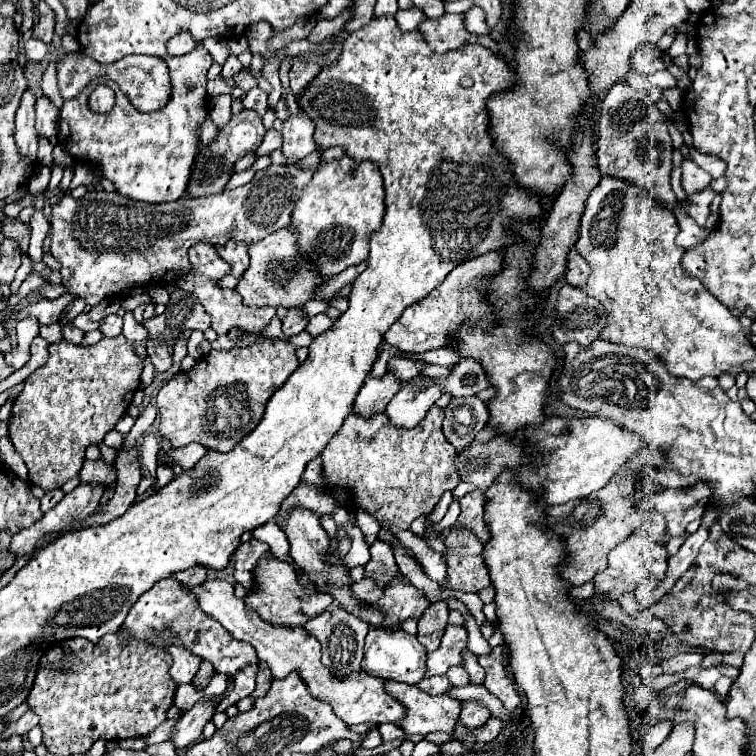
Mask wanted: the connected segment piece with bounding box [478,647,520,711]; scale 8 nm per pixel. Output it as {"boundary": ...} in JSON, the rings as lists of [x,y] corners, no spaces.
{"boundary":[[[494,647],[488,657],[478,657],[478,663],[486,671],[486,681],[484,681],[486,689],[494,697],[498,697],[508,711],[514,711],[516,707],[520,707],[520,695],[506,671],[504,647]]]}

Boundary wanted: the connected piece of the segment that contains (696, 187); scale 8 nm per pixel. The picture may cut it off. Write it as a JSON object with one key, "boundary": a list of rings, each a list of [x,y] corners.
{"boundary":[[[684,159],[682,161],[682,187],[692,193],[692,191],[700,191],[704,187],[708,187],[712,183],[712,177],[702,171],[694,161]]]}

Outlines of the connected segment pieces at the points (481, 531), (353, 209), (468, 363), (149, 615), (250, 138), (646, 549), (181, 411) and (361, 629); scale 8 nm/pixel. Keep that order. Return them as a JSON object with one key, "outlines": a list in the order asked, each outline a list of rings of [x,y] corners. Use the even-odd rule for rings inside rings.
{"outlines":[[[[472,491],[468,495],[464,495],[460,499],[460,517],[458,521],[454,523],[456,529],[468,529],[468,531],[474,531],[474,535],[486,545],[490,541],[490,531],[488,531],[488,525],[484,521],[484,505],[486,505],[486,497],[482,491]]],[[[342,157],[336,161],[330,161],[322,165],[312,181],[304,187],[302,197],[296,201],[296,209],[292,213],[292,225],[296,227],[298,233],[298,245],[302,245],[302,251],[314,259],[314,265],[318,273],[324,277],[338,275],[350,265],[360,265],[362,261],[368,259],[370,251],[370,235],[380,229],[384,217],[384,183],[382,175],[376,163],[364,161],[364,163],[354,163],[350,157]]],[[[470,357],[454,365],[446,379],[430,379],[430,377],[416,375],[414,379],[410,379],[410,383],[414,389],[426,389],[430,385],[438,385],[442,393],[448,393],[450,397],[468,397],[490,387],[490,381],[486,379],[486,371],[476,359]]],[[[170,577],[160,579],[152,585],[152,589],[142,593],[140,599],[128,611],[128,617],[124,619],[124,625],[120,627],[118,635],[126,639],[146,641],[150,645],[154,645],[156,641],[170,645],[172,637],[180,637],[186,649],[210,661],[218,673],[234,675],[236,689],[221,700],[216,707],[216,713],[225,712],[229,706],[248,697],[256,687],[256,671],[258,671],[256,651],[242,641],[234,641],[234,637],[230,637],[230,633],[222,625],[218,625],[218,621],[214,621],[212,617],[206,617],[206,613],[202,613],[202,609],[198,607],[196,597],[188,593],[186,585],[178,583],[176,579],[170,579]]],[[[242,111],[238,115],[232,115],[230,121],[218,129],[218,135],[214,139],[214,143],[208,147],[200,147],[194,165],[192,165],[192,173],[190,173],[190,181],[186,187],[186,195],[188,197],[208,197],[208,195],[218,195],[224,191],[224,187],[228,185],[230,177],[234,175],[234,163],[244,157],[250,151],[256,151],[258,145],[262,143],[266,129],[262,125],[262,119],[258,117],[258,113],[254,111]],[[208,151],[212,157],[208,157]]],[[[638,527],[626,541],[622,541],[616,549],[610,551],[610,555],[608,555],[610,567],[604,573],[598,573],[594,577],[596,589],[606,593],[606,599],[616,601],[620,595],[624,595],[628,591],[634,591],[642,581],[646,581],[650,577],[654,581],[662,581],[664,571],[666,571],[666,561],[668,561],[666,543],[668,543],[668,533],[664,533],[662,539],[658,541],[644,527]]],[[[264,339],[262,343],[234,347],[232,351],[210,351],[192,371],[178,373],[158,391],[158,431],[174,449],[196,441],[208,449],[226,451],[258,425],[268,399],[286,383],[298,365],[296,347],[284,341]]],[[[334,605],[330,609],[326,609],[324,613],[320,613],[318,617],[310,619],[304,625],[306,633],[316,637],[318,643],[322,645],[322,665],[336,677],[336,679],[346,679],[356,671],[362,671],[360,661],[364,657],[364,637],[370,629],[370,625],[366,625],[364,621],[360,621],[358,617],[354,617],[352,613],[348,613],[346,609]]]]}

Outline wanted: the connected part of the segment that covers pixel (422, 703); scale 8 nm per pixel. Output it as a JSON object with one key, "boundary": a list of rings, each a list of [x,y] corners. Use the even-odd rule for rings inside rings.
{"boundary":[[[390,679],[384,681],[384,689],[406,707],[406,715],[402,717],[402,721],[396,723],[406,735],[454,731],[454,723],[462,709],[456,699],[448,695],[432,697],[428,693],[422,693],[416,685],[406,685]]]}

